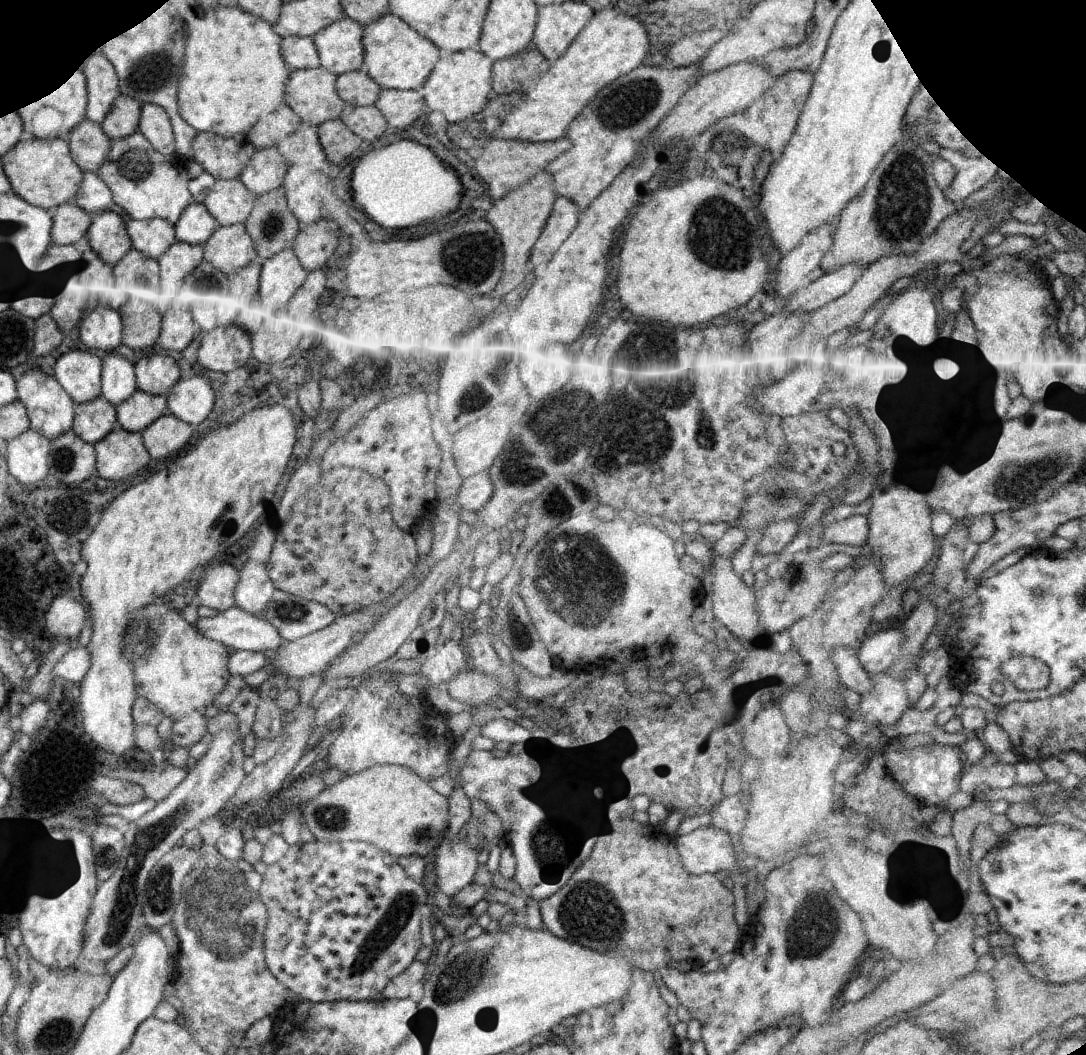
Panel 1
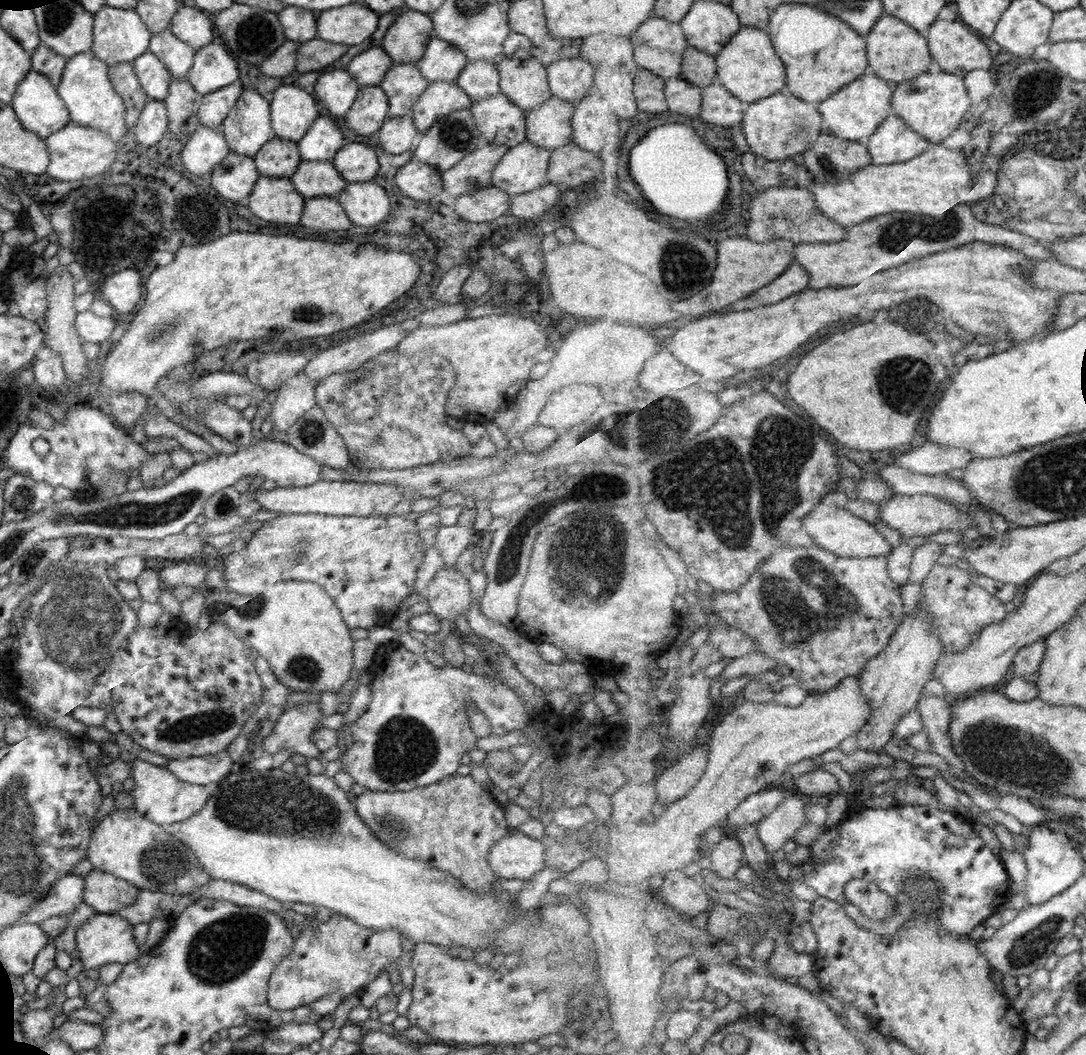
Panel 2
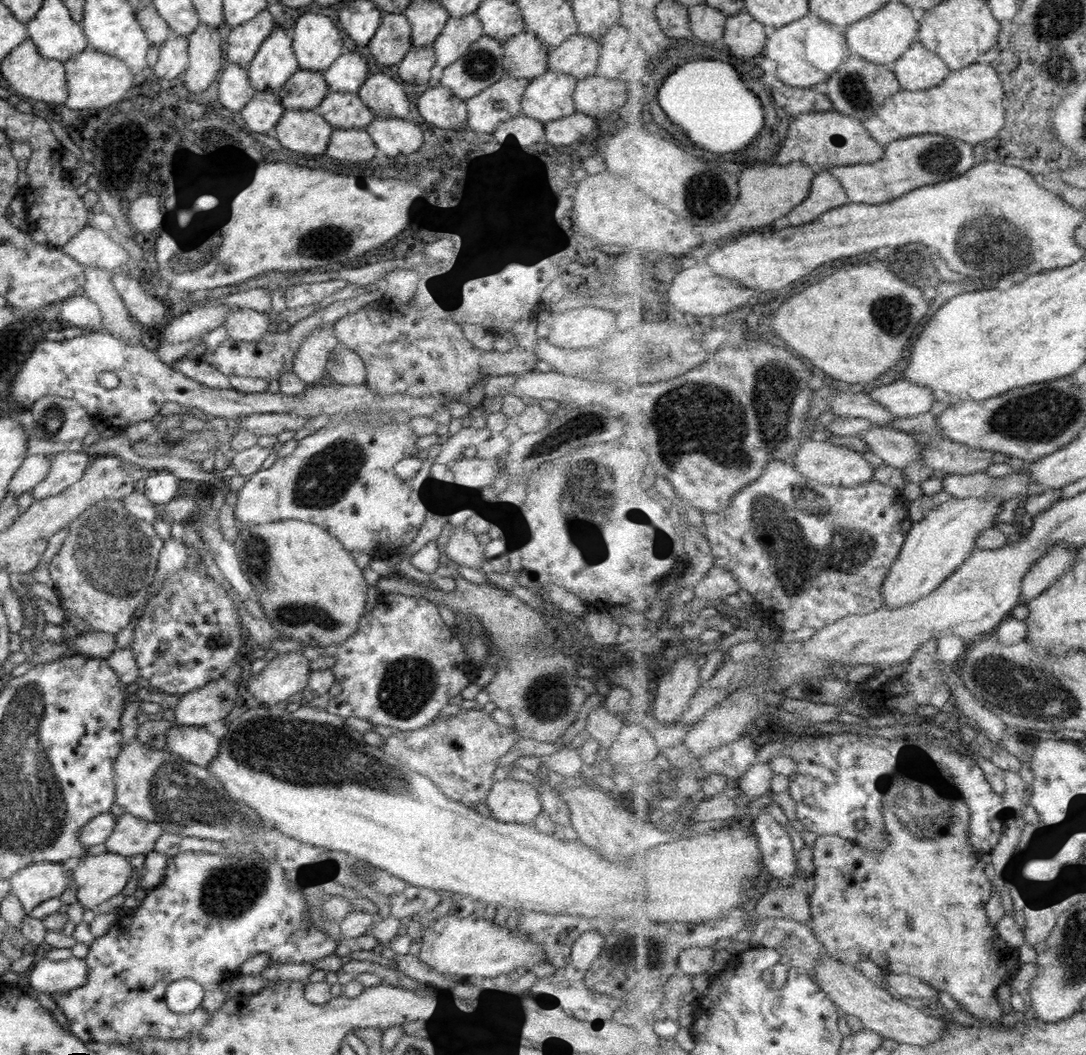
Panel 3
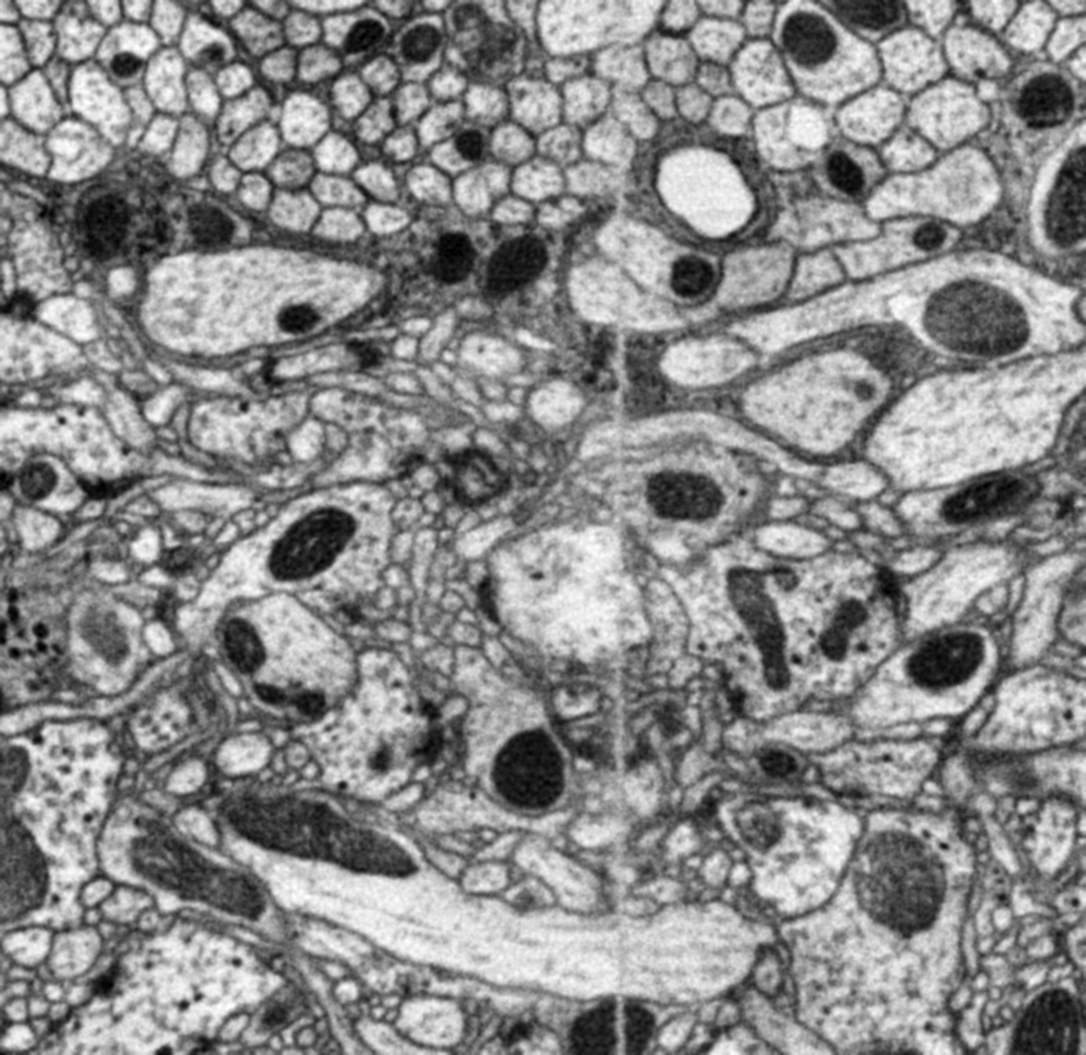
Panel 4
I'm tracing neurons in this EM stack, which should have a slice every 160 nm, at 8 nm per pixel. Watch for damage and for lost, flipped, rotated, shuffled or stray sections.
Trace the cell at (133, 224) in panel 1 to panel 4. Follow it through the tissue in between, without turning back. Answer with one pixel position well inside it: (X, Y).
(448, 83)

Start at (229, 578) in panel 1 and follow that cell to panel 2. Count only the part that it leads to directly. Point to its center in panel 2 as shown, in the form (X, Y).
(273, 370)

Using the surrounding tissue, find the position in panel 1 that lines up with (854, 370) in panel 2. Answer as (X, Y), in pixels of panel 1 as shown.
(660, 266)

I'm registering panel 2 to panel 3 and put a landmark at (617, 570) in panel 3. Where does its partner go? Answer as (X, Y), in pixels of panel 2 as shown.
(611, 636)

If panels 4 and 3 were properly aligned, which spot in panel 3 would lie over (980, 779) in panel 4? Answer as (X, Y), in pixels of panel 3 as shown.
(999, 703)

